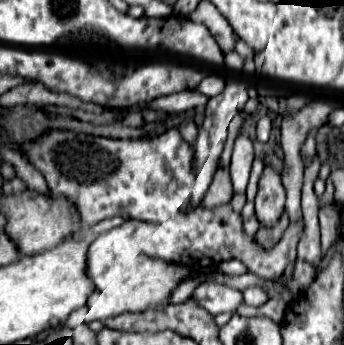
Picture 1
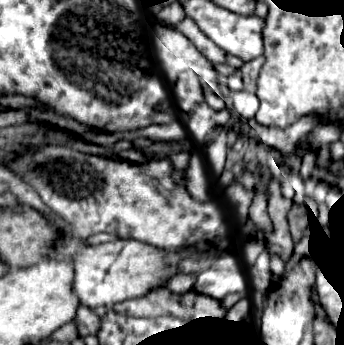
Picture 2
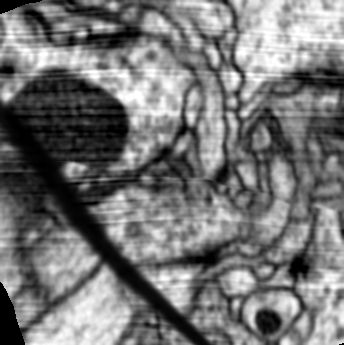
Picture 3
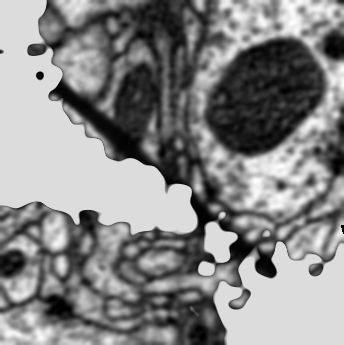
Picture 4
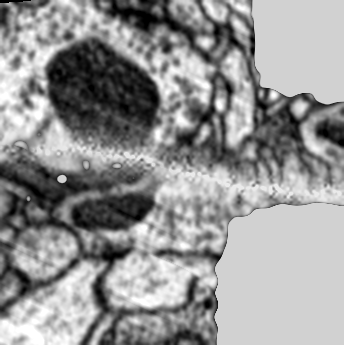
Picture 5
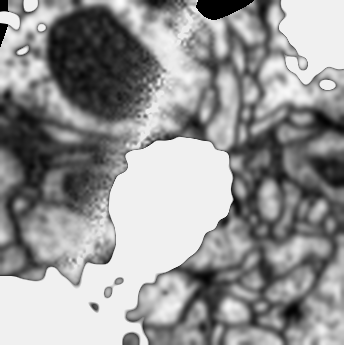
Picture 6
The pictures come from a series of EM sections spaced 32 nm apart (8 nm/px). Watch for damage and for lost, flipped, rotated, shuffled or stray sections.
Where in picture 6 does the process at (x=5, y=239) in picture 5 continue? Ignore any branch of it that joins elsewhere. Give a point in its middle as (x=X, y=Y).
(x=20, y=205)

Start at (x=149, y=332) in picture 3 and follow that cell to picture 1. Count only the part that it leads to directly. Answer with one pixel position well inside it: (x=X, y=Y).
(x=84, y=341)

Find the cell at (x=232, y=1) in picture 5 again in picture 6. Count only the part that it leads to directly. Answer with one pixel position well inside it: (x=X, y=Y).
(x=251, y=30)

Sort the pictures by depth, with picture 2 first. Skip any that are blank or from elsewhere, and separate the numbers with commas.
2, 1, 4, 3, 6, 5

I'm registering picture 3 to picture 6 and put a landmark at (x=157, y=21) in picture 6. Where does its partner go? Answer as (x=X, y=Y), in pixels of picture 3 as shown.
(x=113, y=63)

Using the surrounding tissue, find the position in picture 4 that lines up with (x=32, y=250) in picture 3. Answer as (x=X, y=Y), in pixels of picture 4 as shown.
(x=101, y=32)

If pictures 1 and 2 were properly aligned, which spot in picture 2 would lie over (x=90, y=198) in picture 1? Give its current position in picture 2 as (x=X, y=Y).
(x=81, y=214)

